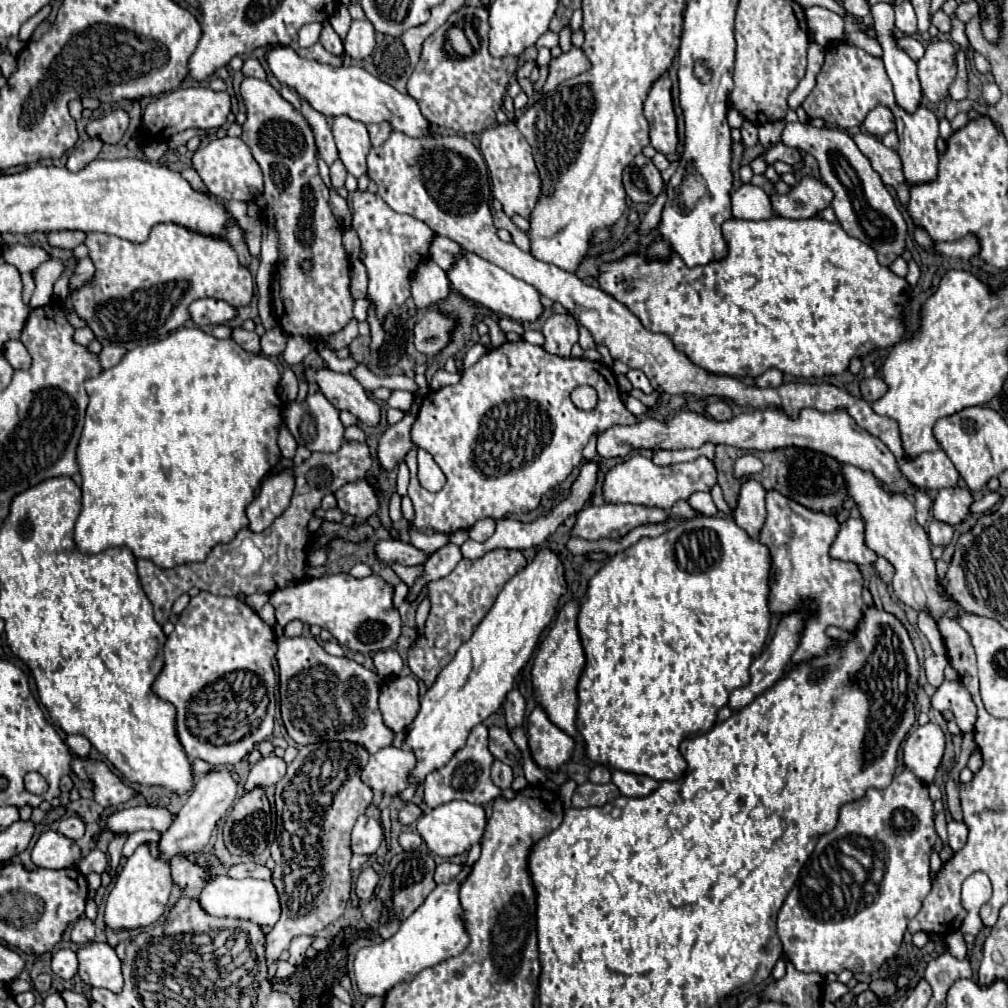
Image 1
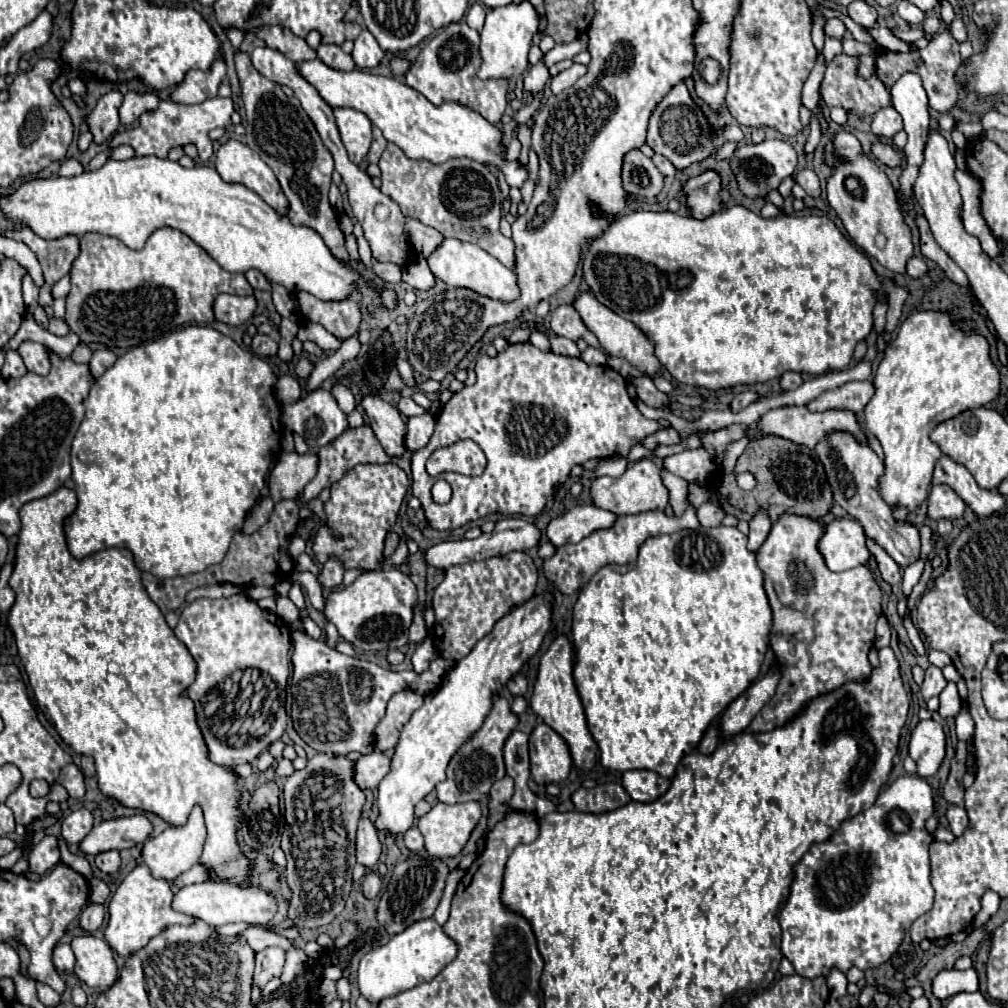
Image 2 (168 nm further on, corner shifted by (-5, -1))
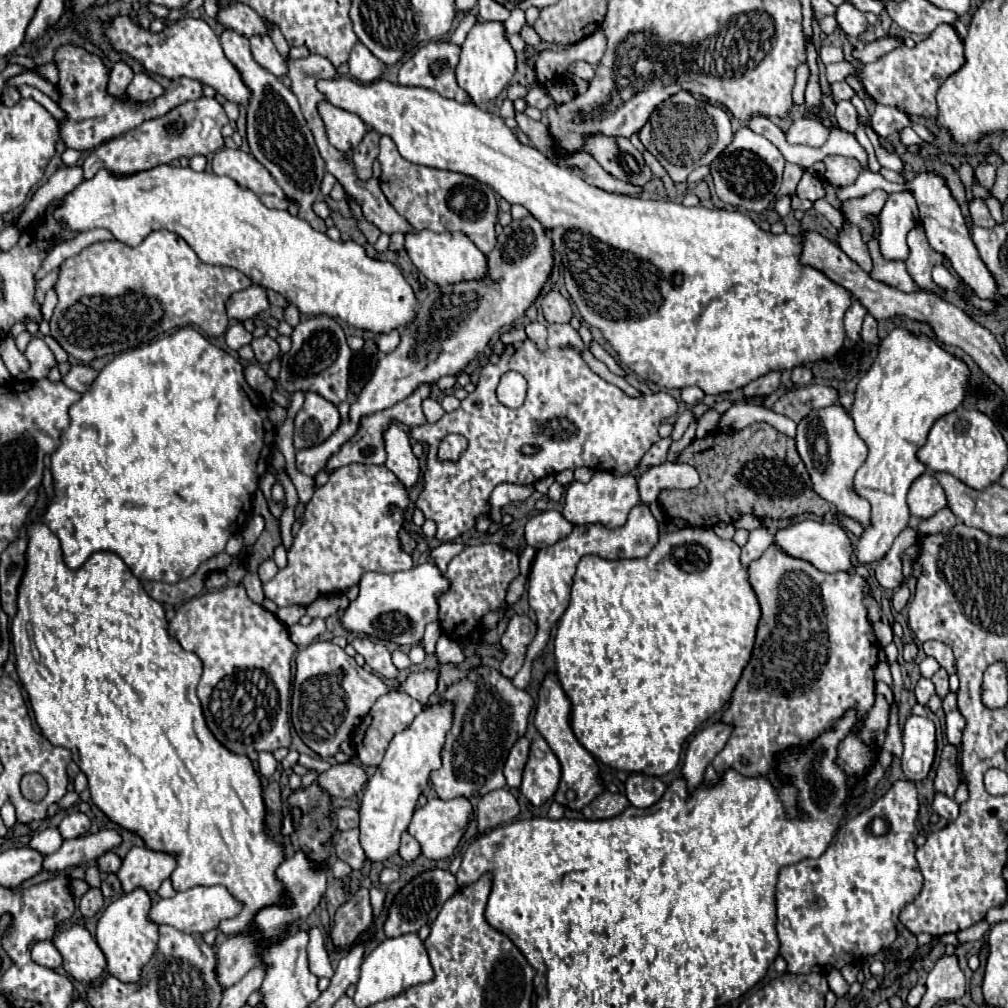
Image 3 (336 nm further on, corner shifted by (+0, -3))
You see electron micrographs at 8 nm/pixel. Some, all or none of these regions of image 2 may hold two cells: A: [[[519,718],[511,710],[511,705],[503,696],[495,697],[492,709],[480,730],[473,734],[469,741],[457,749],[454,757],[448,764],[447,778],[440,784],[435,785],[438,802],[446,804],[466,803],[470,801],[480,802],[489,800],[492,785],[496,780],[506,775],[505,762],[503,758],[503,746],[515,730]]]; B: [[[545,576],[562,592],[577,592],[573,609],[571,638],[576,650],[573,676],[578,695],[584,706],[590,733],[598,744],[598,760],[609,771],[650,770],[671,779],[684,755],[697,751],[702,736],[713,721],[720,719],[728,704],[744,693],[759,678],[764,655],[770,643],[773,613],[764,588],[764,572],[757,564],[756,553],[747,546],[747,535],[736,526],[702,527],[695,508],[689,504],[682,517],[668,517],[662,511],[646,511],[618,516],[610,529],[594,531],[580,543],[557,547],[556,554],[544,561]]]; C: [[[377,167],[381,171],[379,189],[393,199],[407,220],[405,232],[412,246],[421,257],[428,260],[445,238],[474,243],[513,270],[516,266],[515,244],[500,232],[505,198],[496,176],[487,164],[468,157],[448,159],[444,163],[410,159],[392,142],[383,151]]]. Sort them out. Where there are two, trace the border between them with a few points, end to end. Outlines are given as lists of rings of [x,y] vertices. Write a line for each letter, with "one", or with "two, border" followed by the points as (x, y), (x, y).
A: one
B: two, border (700, 526), (650, 536), (638, 548), (634, 560), (625, 564), (605, 564), (578, 592)
C: two, border (407, 218), (416, 218), (432, 226), (444, 238)

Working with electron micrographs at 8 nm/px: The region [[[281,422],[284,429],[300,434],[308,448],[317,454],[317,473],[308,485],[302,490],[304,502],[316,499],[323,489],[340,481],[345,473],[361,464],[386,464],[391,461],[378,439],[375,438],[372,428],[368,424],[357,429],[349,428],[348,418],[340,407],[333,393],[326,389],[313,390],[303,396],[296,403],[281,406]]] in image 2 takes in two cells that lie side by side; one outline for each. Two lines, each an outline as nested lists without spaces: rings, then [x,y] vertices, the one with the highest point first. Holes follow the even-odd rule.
[[[321,388],[308,392],[296,403],[282,405],[281,422],[284,429],[290,429],[291,432],[300,434],[311,451],[316,451],[317,448],[332,443],[349,428],[348,418],[340,410],[333,393]]]
[[[368,424],[362,425],[362,427],[357,429],[348,428],[332,443],[317,448],[315,453],[317,454],[317,473],[302,490],[301,499],[304,502],[316,499],[323,489],[330,488],[331,485],[340,481],[344,474],[354,469],[356,465],[386,464],[391,461],[391,457],[387,456],[386,450],[383,449],[378,439],[375,438],[372,428]]]

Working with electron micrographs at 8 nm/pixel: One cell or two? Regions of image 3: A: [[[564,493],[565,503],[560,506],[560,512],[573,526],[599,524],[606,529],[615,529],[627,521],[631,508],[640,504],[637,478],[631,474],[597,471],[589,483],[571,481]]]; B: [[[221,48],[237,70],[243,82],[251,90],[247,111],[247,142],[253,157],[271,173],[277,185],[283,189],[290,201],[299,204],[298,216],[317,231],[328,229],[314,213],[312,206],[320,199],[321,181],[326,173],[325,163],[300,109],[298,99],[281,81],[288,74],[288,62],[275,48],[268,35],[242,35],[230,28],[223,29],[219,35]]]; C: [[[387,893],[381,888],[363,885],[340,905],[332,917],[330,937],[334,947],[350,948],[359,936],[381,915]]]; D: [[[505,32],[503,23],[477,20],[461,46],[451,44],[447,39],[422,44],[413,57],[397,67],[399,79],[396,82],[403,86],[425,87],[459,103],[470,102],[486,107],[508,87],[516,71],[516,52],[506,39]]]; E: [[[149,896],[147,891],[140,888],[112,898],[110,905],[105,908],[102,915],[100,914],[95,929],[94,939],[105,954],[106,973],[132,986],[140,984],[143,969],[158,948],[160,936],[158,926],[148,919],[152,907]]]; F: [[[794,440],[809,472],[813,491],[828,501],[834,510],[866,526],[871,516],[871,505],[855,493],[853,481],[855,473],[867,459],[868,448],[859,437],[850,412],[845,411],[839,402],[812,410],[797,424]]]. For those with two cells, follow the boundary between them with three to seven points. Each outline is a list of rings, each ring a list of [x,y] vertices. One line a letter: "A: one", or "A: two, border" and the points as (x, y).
A: one
B: two, border (248, 38), (250, 52), (254, 60), (260, 66), (280, 78)
C: two, border (369, 887), (369, 901), (374, 919)
D: two, border (460, 46), (458, 60), (454, 66), (454, 77), (458, 86), (470, 101)
E: one
F: one

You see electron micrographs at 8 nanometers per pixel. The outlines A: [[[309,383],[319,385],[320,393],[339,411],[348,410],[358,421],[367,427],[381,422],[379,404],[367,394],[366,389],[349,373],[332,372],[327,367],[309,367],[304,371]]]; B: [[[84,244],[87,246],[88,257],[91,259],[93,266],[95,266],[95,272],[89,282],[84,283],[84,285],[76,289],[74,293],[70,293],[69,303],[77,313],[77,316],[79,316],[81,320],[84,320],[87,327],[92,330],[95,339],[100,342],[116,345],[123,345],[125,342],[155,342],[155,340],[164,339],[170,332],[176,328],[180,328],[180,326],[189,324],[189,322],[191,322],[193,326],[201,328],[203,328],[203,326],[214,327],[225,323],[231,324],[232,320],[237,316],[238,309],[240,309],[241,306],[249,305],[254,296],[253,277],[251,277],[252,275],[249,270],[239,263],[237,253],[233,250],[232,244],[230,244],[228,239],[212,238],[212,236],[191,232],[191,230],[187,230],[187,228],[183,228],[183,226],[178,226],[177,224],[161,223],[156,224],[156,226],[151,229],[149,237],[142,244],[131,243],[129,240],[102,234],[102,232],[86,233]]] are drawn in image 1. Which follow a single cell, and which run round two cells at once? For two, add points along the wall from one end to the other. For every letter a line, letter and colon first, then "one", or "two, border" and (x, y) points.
A: one
B: two, border (238, 308), (225, 299), (217, 297), (195, 299), (188, 306), (191, 321)

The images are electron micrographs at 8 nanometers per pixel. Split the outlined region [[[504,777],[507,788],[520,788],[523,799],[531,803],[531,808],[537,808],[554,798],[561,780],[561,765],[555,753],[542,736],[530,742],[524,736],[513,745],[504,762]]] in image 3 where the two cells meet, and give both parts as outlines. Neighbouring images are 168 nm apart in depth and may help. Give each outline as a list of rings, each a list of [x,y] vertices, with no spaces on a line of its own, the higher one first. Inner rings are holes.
[[[524,736],[513,745],[504,762],[504,777],[507,788],[520,788],[525,764],[527,764],[531,742]]]
[[[538,736],[530,745],[530,752],[527,764],[524,767],[520,792],[523,799],[527,797],[527,801],[531,803],[531,808],[537,808],[554,798],[559,782],[561,780],[561,765],[555,753],[547,744],[542,736]]]

